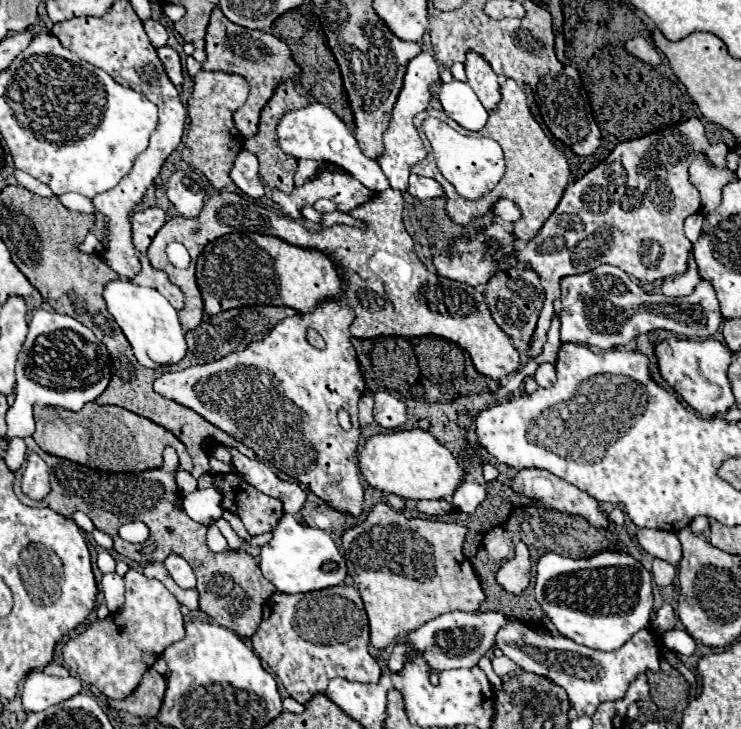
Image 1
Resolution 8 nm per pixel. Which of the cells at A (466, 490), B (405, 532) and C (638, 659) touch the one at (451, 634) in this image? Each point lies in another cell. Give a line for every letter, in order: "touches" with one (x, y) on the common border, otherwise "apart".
A: apart
B: touches (438, 616)
C: touches (502, 628)

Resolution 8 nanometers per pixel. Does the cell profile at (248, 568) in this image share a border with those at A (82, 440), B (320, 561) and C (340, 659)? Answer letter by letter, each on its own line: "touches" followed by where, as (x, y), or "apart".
A: touches (109, 471)
B: touches (267, 578)
C: touches (262, 614)

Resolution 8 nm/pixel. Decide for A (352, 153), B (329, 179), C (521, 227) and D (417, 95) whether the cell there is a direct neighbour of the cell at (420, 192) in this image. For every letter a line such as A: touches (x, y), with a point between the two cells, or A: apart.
A: apart
B: apart
C: touches (432, 178)
D: touches (407, 182)

